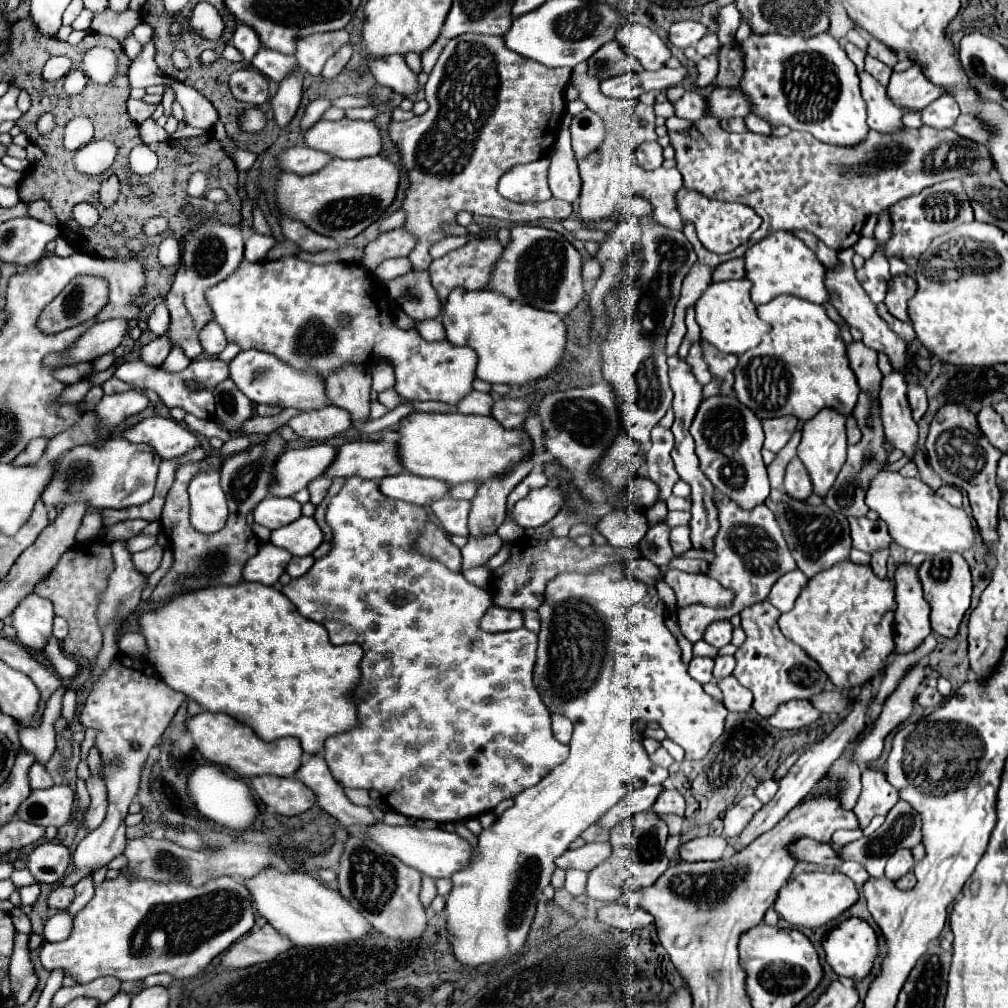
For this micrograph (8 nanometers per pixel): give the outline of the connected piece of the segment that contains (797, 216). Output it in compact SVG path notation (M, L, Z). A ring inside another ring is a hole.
M712 116L696 122L696 128L702 132L702 140L688 140L680 134L670 132L670 142L676 150L676 164L684 176L684 186L694 188L708 198L724 200L724 202L740 202L752 206L752 210L762 218L762 226L754 232L750 244L739 246L736 250L728 252L726 256L716 256L714 252L706 250L698 240L693 224L685 223L683 233L690 244L696 248L698 262L708 264L712 270L722 262L732 258L744 256L744 252L762 240L764 236L784 230L806 230L818 236L826 246L834 250L852 248L860 240L860 230L870 214L880 214L892 204L902 198L914 196L924 188L950 180L950 178L964 178L968 172L992 172L992 158L988 156L988 148L984 144L976 144L972 140L964 140L956 136L952 130L934 130L934 128L906 128L898 134L878 134L870 130L866 142L860 148L836 148L816 140L808 132L790 132L784 138L776 136L760 136L760 134L728 134L720 128L720 122Z

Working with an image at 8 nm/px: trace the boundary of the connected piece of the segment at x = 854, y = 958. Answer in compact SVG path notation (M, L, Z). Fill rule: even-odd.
M848 918L822 940L826 962L838 976L864 978L878 954L878 936L862 918Z

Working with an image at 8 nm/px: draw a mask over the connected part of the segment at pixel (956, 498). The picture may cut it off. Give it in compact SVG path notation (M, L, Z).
M942 486L942 488L938 490L938 494L940 494L948 504L956 506L956 508L962 506L962 492L960 492L960 488L956 488L956 486Z

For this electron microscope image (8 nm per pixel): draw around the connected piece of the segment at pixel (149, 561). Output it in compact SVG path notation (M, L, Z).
M152 546L148 550L142 550L142 552L132 554L132 562L136 564L136 570L142 576L150 576L160 566L158 564L158 546Z

